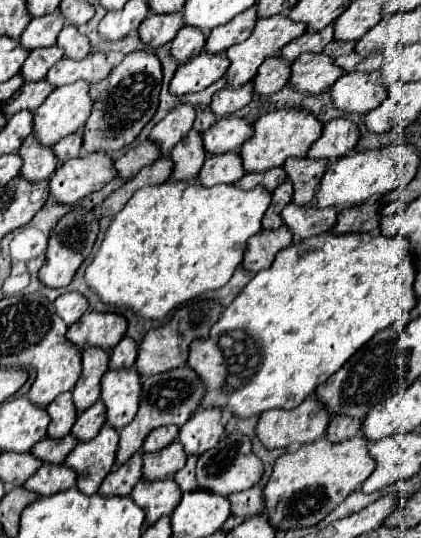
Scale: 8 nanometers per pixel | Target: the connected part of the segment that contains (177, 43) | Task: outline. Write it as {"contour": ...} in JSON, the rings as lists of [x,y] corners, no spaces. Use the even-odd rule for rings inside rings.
{"contour":[[[183,26],[177,36],[171,40],[171,48],[169,48],[169,56],[181,66],[187,64],[187,60],[195,58],[205,44],[205,34],[197,28],[189,28]]]}

